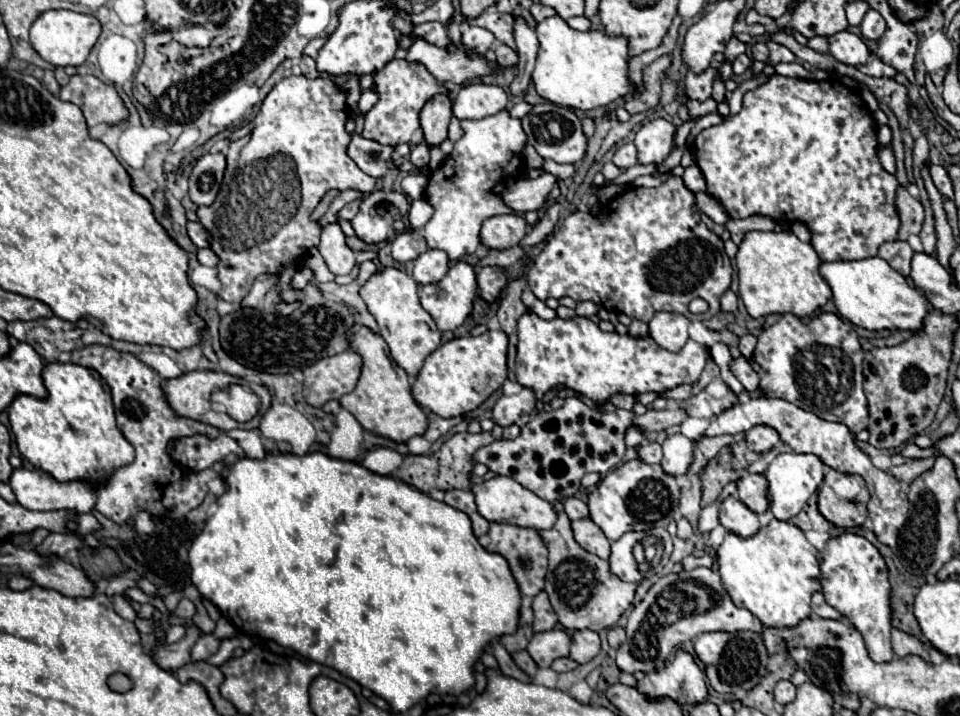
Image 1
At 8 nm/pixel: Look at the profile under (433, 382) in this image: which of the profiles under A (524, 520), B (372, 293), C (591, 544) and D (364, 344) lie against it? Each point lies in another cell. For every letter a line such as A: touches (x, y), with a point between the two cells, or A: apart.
A: apart
B: touches (426, 357)
C: apart
D: touches (414, 399)

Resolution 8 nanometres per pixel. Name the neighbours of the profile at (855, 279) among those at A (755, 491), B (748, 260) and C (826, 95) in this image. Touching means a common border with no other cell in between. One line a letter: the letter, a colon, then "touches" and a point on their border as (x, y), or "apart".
A: apart
B: touches (825, 281)
C: touches (849, 260)

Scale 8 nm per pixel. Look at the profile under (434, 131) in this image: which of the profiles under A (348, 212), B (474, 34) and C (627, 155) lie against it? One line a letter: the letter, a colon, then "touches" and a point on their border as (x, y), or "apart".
A: apart
B: apart
C: apart

